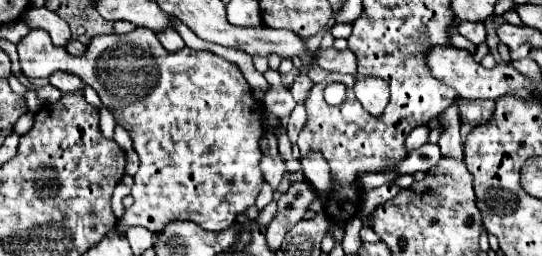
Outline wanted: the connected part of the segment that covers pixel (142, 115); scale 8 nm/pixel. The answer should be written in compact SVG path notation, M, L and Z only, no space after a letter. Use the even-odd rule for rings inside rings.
M145 27L125 35L95 35L79 57L53 45L49 33L43 29L31 29L17 47L21 69L27 77L49 77L55 71L79 75L97 91L101 103L131 135L141 167L133 177L133 205L125 209L125 215L117 225L121 235L125 235L131 225L147 227L159 235L171 219L189 219L207 231L223 231L235 221L237 213L243 213L255 203L265 183L259 169L259 161L263 157L259 141L265 135L265 107L251 95L251 87L235 63L229 63L211 51L195 51L189 47L169 53L159 43L157 35Z

